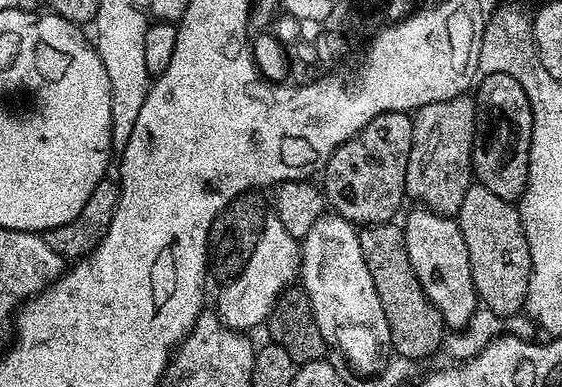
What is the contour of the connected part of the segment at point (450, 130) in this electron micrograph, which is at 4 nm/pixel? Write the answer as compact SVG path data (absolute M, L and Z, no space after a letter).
M464 93L437 101L414 112L413 145L409 149L409 165L405 173L406 198L416 199L420 208L446 217L458 216L461 201L473 185L473 148L475 138L475 111L477 103Z

